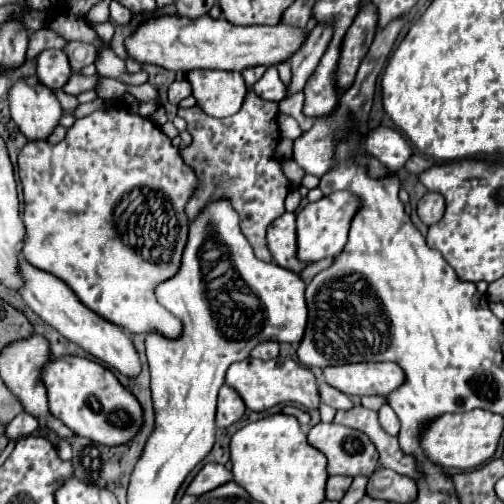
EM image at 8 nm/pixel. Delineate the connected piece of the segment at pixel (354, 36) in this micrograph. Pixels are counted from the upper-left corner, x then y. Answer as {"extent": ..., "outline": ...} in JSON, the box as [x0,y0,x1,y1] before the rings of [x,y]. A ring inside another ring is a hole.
{"extent":[337,2,377,94],"outline":[[[369,2],[355,16],[355,22],[345,34],[345,40],[341,46],[341,60],[339,60],[339,72],[337,72],[337,86],[341,94],[353,84],[357,68],[361,66],[361,60],[369,52],[369,46],[375,34],[377,34],[377,8],[373,2]]]}

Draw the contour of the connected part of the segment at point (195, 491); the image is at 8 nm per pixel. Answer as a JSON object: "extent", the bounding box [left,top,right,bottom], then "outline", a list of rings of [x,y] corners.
{"extent":[187,464,231,496],"outline":[[[205,464],[197,476],[193,478],[193,482],[187,486],[187,494],[193,494],[193,496],[201,496],[225,482],[231,480],[231,472],[225,470],[223,464]]]}

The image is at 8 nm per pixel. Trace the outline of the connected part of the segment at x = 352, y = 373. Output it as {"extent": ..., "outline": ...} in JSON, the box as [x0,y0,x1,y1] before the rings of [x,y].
{"extent":[323,362,405,396],"outline":[[[359,362],[329,366],[323,370],[323,374],[327,384],[349,396],[387,396],[405,382],[401,366],[393,362]]]}

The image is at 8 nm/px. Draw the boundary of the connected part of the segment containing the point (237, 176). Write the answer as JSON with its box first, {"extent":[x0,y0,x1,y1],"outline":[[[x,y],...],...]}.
{"extent":[177,90,289,262],"outline":[[[249,90],[241,112],[225,120],[205,116],[205,112],[201,112],[201,108],[197,106],[179,108],[177,114],[187,120],[187,130],[193,136],[193,144],[181,148],[181,156],[197,172],[197,178],[201,182],[197,184],[195,194],[191,194],[185,208],[189,220],[195,218],[195,214],[207,202],[221,196],[229,198],[233,208],[239,212],[241,230],[253,246],[255,256],[269,262],[271,254],[267,250],[265,230],[275,218],[285,212],[283,202],[289,192],[289,180],[281,172],[281,162],[277,162],[273,156],[281,140],[277,126],[279,104],[273,104],[271,100],[261,100],[253,90]]]}

